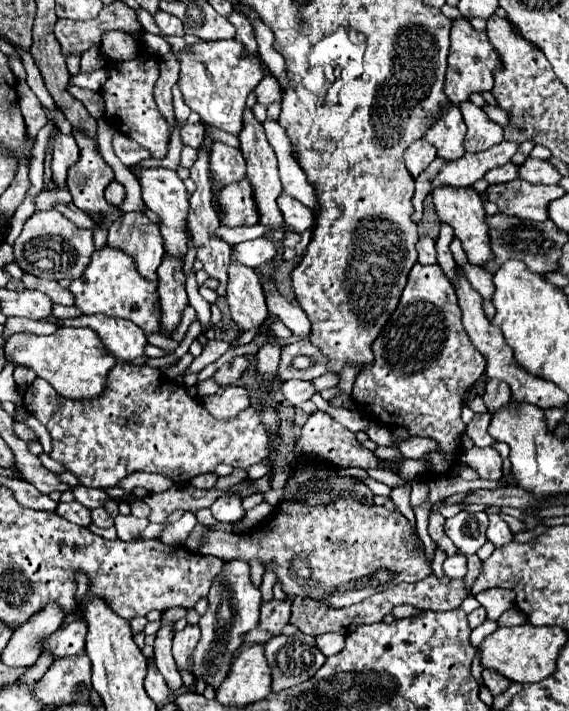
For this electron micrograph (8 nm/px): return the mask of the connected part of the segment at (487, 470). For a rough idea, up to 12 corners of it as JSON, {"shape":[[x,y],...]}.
{"shape":[[470,448],[460,458],[480,478],[500,480],[502,458],[494,448]]}

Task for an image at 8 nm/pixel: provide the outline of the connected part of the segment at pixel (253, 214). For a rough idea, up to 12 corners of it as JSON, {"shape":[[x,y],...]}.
{"shape":[[248,178],[226,186],[216,202],[224,226],[260,220]]}

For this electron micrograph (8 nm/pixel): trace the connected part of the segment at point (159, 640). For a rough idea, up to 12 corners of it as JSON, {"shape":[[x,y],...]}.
{"shape":[[174,624],[156,632],[154,660],[176,694],[182,688],[172,658]]}

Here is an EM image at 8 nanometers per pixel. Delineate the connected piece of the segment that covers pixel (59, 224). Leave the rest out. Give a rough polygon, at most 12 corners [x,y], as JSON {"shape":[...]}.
{"shape":[[34,212],[14,244],[24,272],[80,278],[92,230]]}

